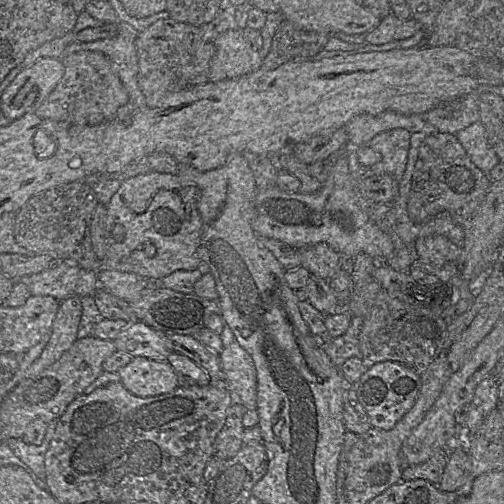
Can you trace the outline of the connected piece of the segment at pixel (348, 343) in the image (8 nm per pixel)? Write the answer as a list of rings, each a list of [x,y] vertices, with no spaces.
[[[351,317],[351,324],[343,335],[331,338],[322,345],[323,350],[337,368],[340,368],[348,358],[361,358],[359,335],[363,322],[364,317]]]

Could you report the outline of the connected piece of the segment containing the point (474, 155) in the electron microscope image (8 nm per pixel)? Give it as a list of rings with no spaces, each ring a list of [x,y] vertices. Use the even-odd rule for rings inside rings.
[[[478,121],[455,135],[474,165],[489,176],[500,161],[487,141],[484,125]]]

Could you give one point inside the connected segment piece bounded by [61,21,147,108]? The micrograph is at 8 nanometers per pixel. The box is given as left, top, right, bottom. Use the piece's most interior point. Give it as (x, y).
(120, 50)

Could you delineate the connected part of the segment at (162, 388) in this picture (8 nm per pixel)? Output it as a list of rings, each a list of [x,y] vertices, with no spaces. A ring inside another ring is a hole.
[[[135,357],[118,373],[125,388],[142,398],[166,394],[179,386],[177,373],[168,361]]]

